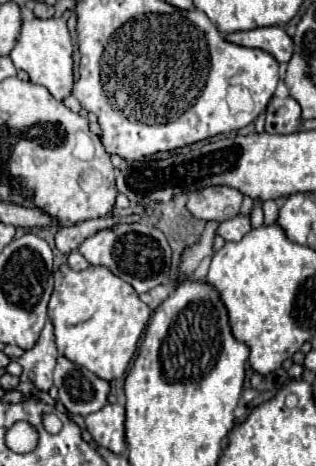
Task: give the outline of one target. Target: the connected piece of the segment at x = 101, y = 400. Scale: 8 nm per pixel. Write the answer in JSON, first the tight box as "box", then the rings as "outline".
{"box":[53,356,111,416],"outline":[[[65,356],[57,358],[53,380],[59,388],[59,402],[67,408],[69,414],[87,416],[107,404],[111,390],[109,382],[95,376],[87,368],[69,362]]]}

